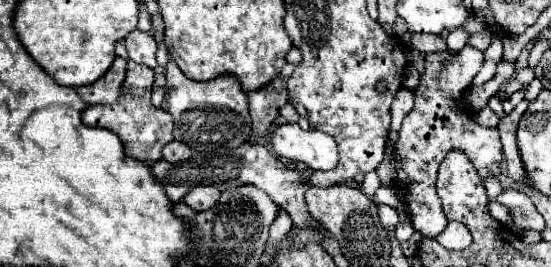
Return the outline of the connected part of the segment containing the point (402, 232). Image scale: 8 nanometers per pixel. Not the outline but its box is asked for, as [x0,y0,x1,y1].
[396,222,414,246]

